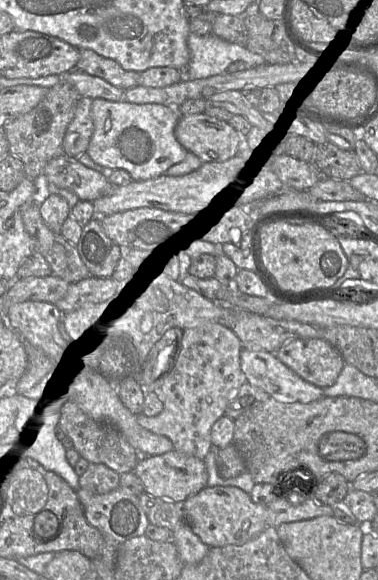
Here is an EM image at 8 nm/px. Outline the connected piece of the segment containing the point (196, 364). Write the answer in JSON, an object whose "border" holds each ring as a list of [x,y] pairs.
{"border":[[[218,323],[184,329],[181,340],[181,350],[174,367],[155,390],[157,397],[164,404],[163,411],[155,417],[140,414],[137,416],[137,422],[149,432],[168,438],[175,450],[204,460],[212,447],[210,431],[213,424],[224,416],[228,403],[247,382],[241,370],[240,356],[243,347],[230,329]]]}

